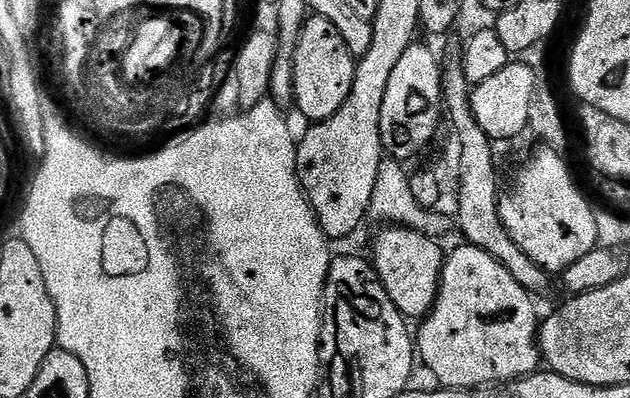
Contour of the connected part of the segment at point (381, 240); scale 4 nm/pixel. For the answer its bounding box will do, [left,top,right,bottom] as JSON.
[370,226,446,322]

